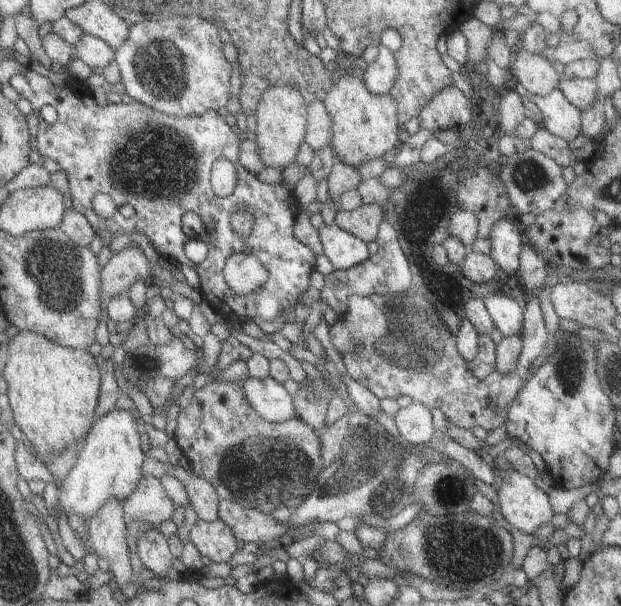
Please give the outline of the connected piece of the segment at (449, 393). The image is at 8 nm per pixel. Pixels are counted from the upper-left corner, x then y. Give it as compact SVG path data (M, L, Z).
M523 241L520 253L519 275L525 285L525 295L521 298L524 307L524 320L522 329L522 348L519 359L513 371L501 375L497 371L491 372L486 378L476 378L468 368L466 359L461 357L453 335L453 325L447 329L443 323L437 323L435 309L425 299L423 291L409 289L396 294L351 294L346 312L340 315L339 322L331 327L334 344L340 349L347 373L359 383L369 388L380 400L385 398L397 399L402 395L409 395L413 402L426 405L429 409L439 408L448 421L457 428L464 427L472 430L474 427L483 427L487 432L503 425L511 403L519 390L527 381L527 373L531 364L538 355L545 351L551 335L545 328L543 312L539 304L539 292L545 286L545 279L554 272L551 264L544 259L541 253L536 252Z

